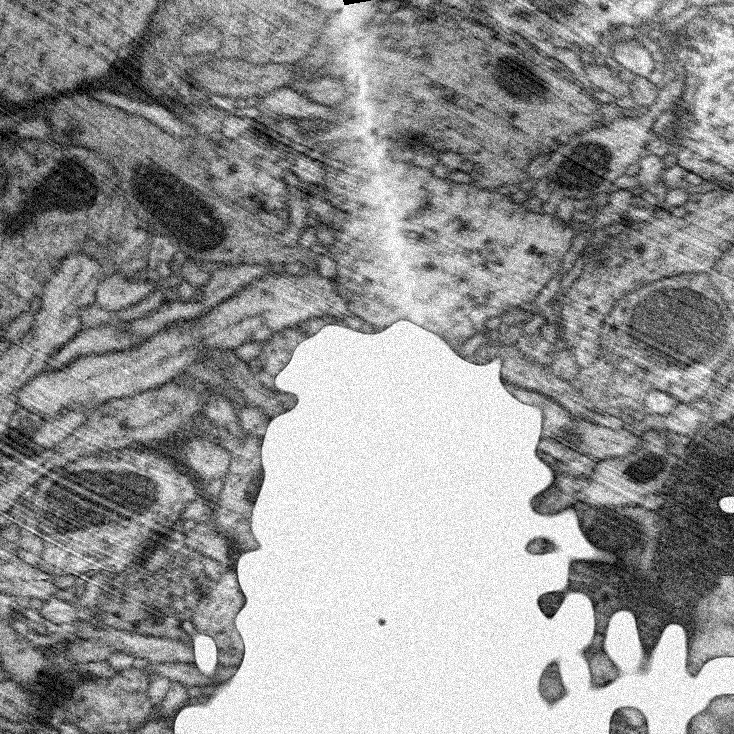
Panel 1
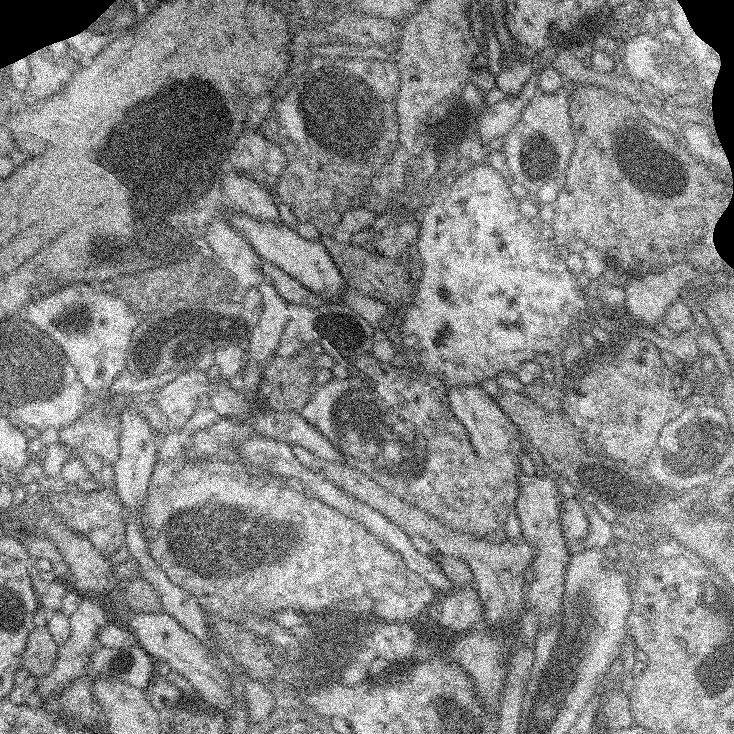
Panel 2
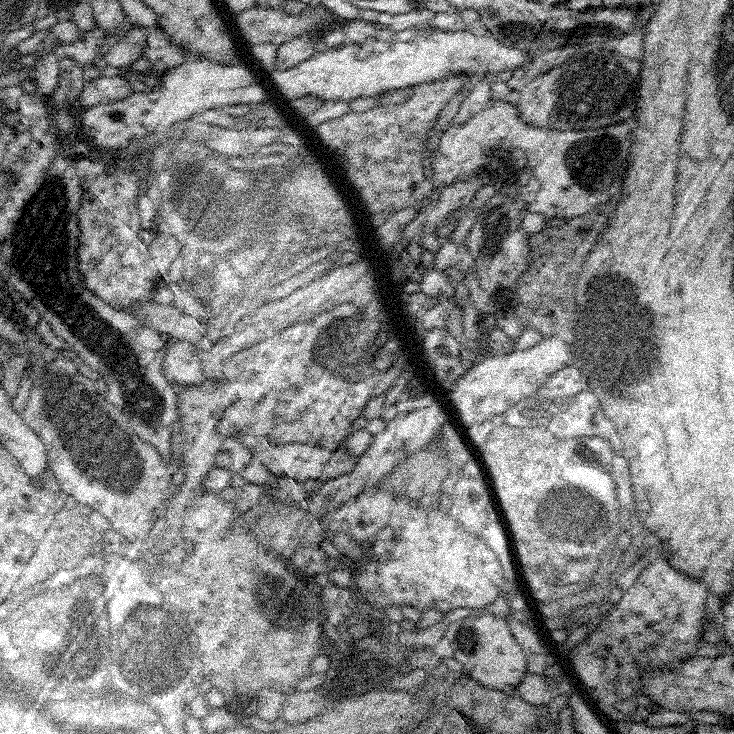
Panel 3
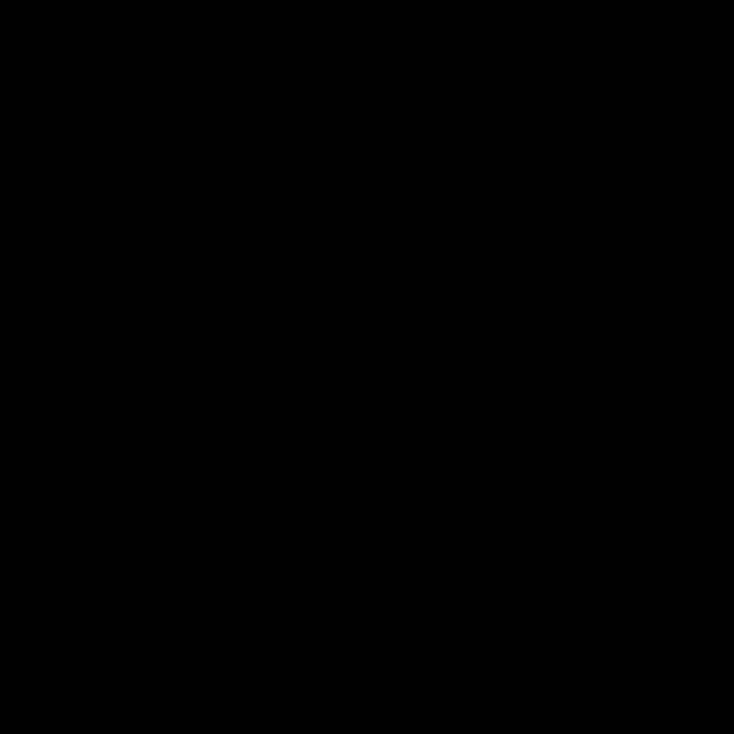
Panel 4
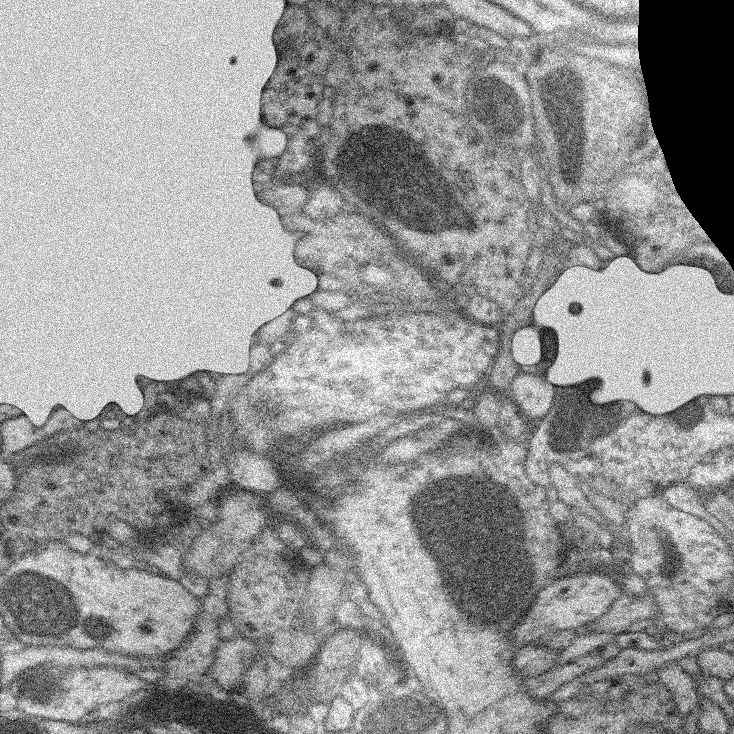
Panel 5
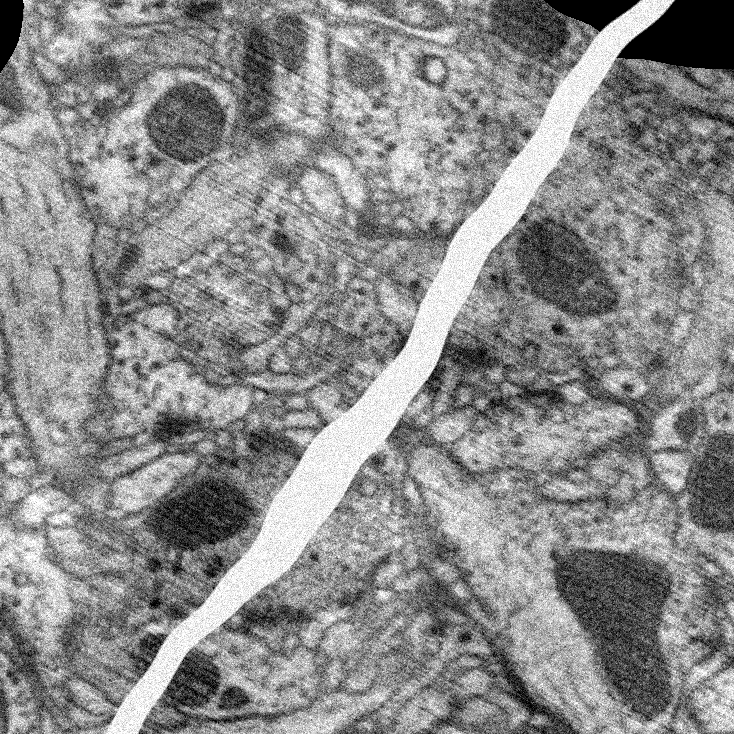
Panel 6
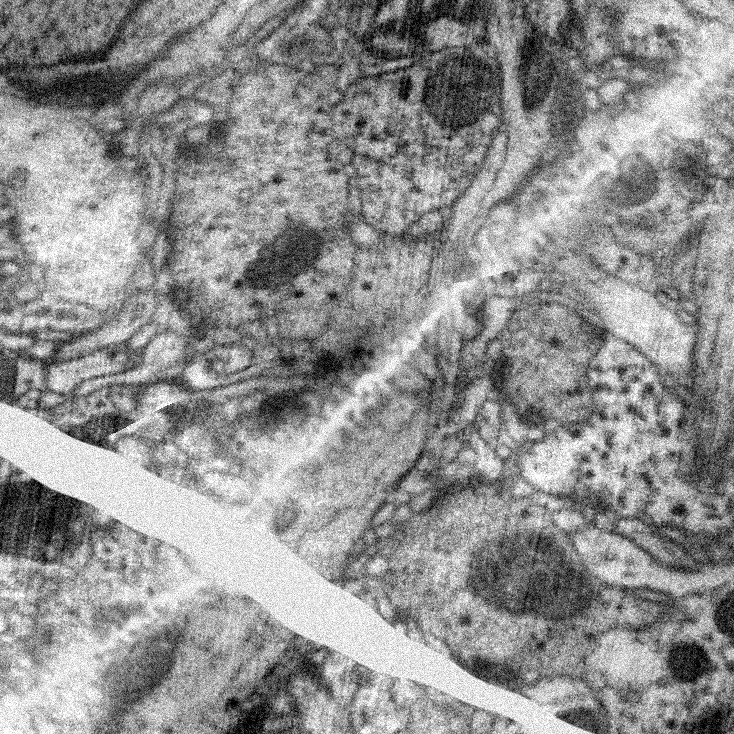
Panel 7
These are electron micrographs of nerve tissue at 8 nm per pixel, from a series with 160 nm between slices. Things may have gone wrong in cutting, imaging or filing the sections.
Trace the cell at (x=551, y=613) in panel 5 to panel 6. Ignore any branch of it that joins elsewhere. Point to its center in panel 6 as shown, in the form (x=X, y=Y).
(x=727, y=705)

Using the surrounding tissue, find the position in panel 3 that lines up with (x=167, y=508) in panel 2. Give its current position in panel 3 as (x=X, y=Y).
(x=366, y=161)

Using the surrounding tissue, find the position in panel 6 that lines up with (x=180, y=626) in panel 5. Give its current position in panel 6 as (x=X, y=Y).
(x=313, y=695)

